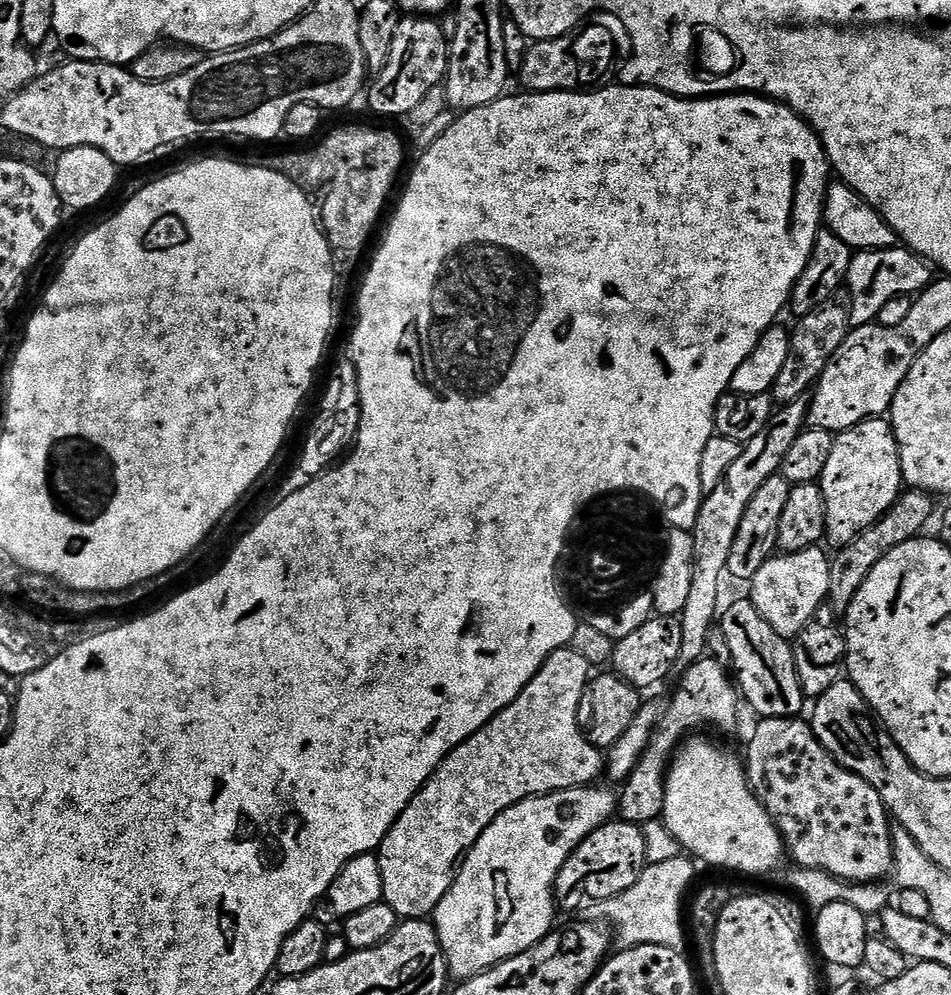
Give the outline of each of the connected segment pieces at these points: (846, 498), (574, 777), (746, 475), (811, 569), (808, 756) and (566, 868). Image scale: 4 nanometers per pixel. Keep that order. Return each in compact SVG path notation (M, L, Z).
M873 418L839 433L818 483L826 502L824 531L827 543L835 546L849 544L858 538L858 534L874 526L882 514L896 505L905 487L898 442L891 423L884 418Z
M571 646L559 648L554 654L550 654L548 661L541 666L535 678L525 686L522 690L522 694L518 694L518 698L514 702L510 702L510 706L506 706L500 711L490 723L479 728L465 744L458 745L458 747L440 763L438 770L427 780L420 793L412 799L410 806L406 806L406 810L402 810L398 822L394 822L394 826L388 831L386 838L381 842L378 849L380 869L382 870L382 890L384 891L383 903L391 906L391 908L395 910L397 917L403 918L404 920L422 920L431 917L433 913L435 913L438 902L442 902L442 898L446 898L446 890L450 890L450 886L456 880L456 874L462 863L462 857L472 849L474 842L478 842L478 838L484 833L486 826L490 826L490 822L494 822L494 818L498 818L506 810L510 810L510 806L514 806L523 800L528 800L532 796L545 796L551 792L566 790L567 788L592 786L599 781L596 779L602 776L606 768L605 753L601 751L601 749L593 746L591 742L584 737L582 730L578 726L578 702L582 702L584 688L587 686L593 672L593 665L588 664L586 658L574 654L574 650Z
M803 396L789 404L779 405L773 411L770 422L766 422L762 431L744 445L742 454L738 454L724 480L718 482L714 491L707 493L700 504L698 522L690 528L694 538L694 579L690 582L686 606L679 615L682 622L681 665L693 664L708 652L708 639L722 608L720 583L726 580L730 550L734 546L734 537L738 535L738 526L742 526L742 514L746 514L746 506L750 506L750 498L758 494L762 482L779 473L782 458L786 458L790 446L794 446L798 434L804 431L808 420L808 402L809 397Z
M813 546L797 552L774 554L750 582L752 605L782 637L794 638L802 626L814 618L814 610L825 607L830 590L832 561L829 553L824 553L822 549L823 547Z
M764 718L759 721L760 725L752 732L752 741L748 744L748 756L746 755L746 771L748 774L748 784L754 790L754 794L762 802L764 809L770 814L770 818L776 823L776 828L780 836L784 839L784 847L789 857L796 859L795 863L801 868L813 868L822 870L826 874L836 876L839 880L847 880L850 884L871 884L883 881L883 876L887 877L892 871L892 832L890 825L890 813L885 808L878 790L870 786L858 774L846 770L832 755L818 742L814 734L811 723L804 718Z
M619 818L595 828L588 837L566 858L562 870L556 876L556 903L561 909L572 912L583 904L595 906L634 886L648 864L646 838L639 824L628 824Z

